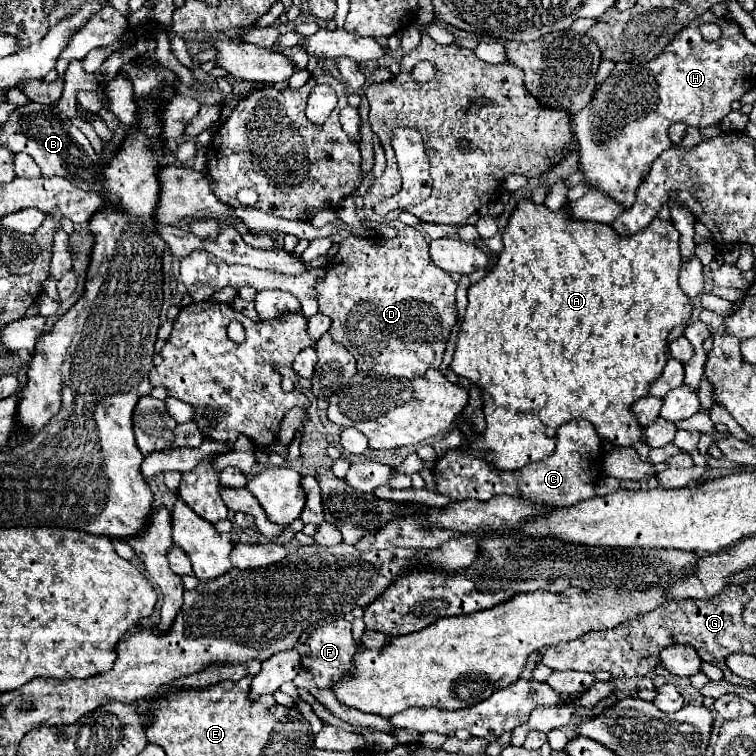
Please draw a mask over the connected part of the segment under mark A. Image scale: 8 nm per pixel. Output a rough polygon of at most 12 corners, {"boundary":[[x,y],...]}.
{"boundary":[[523,199],[469,287],[455,375],[515,471],[631,405],[693,313],[679,231]]}

